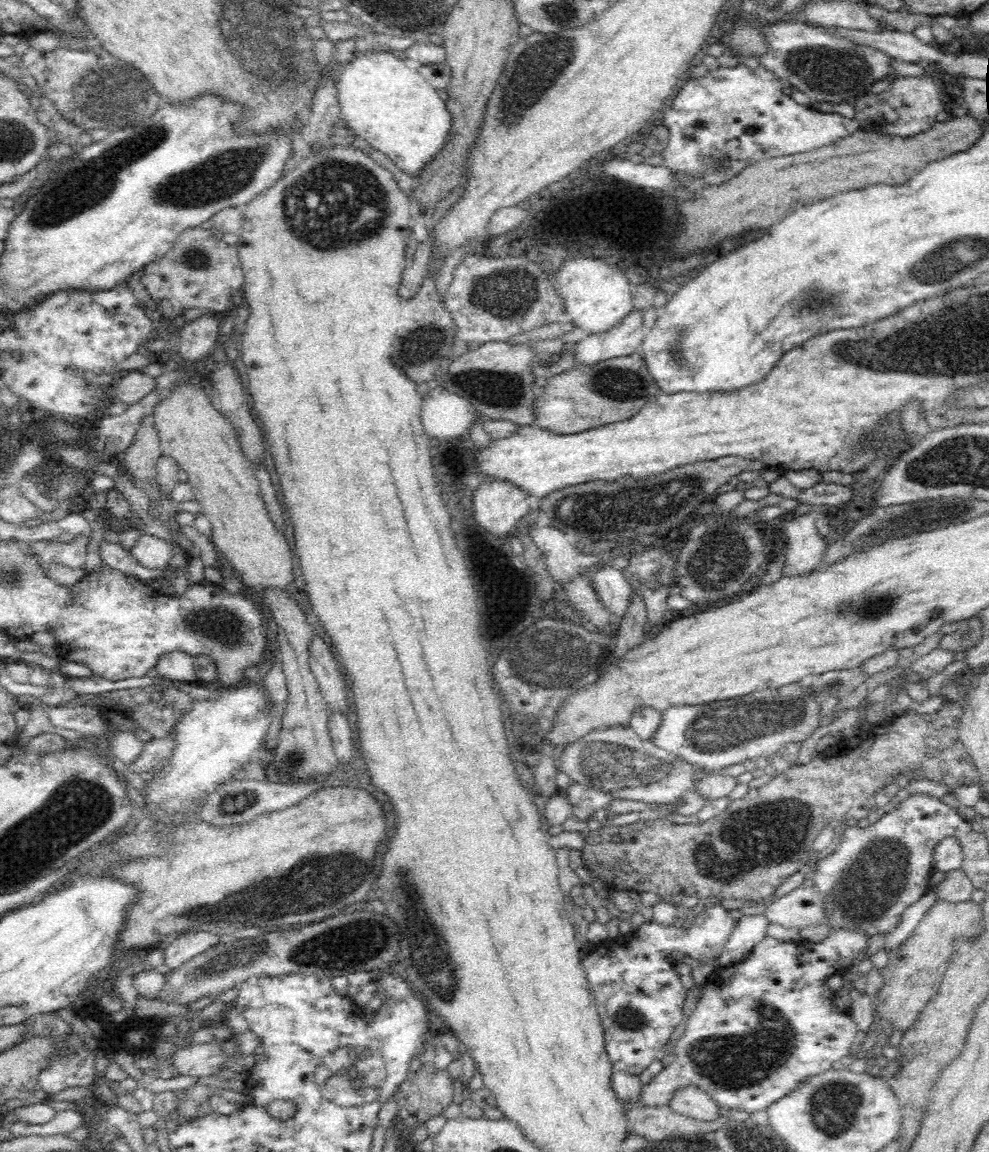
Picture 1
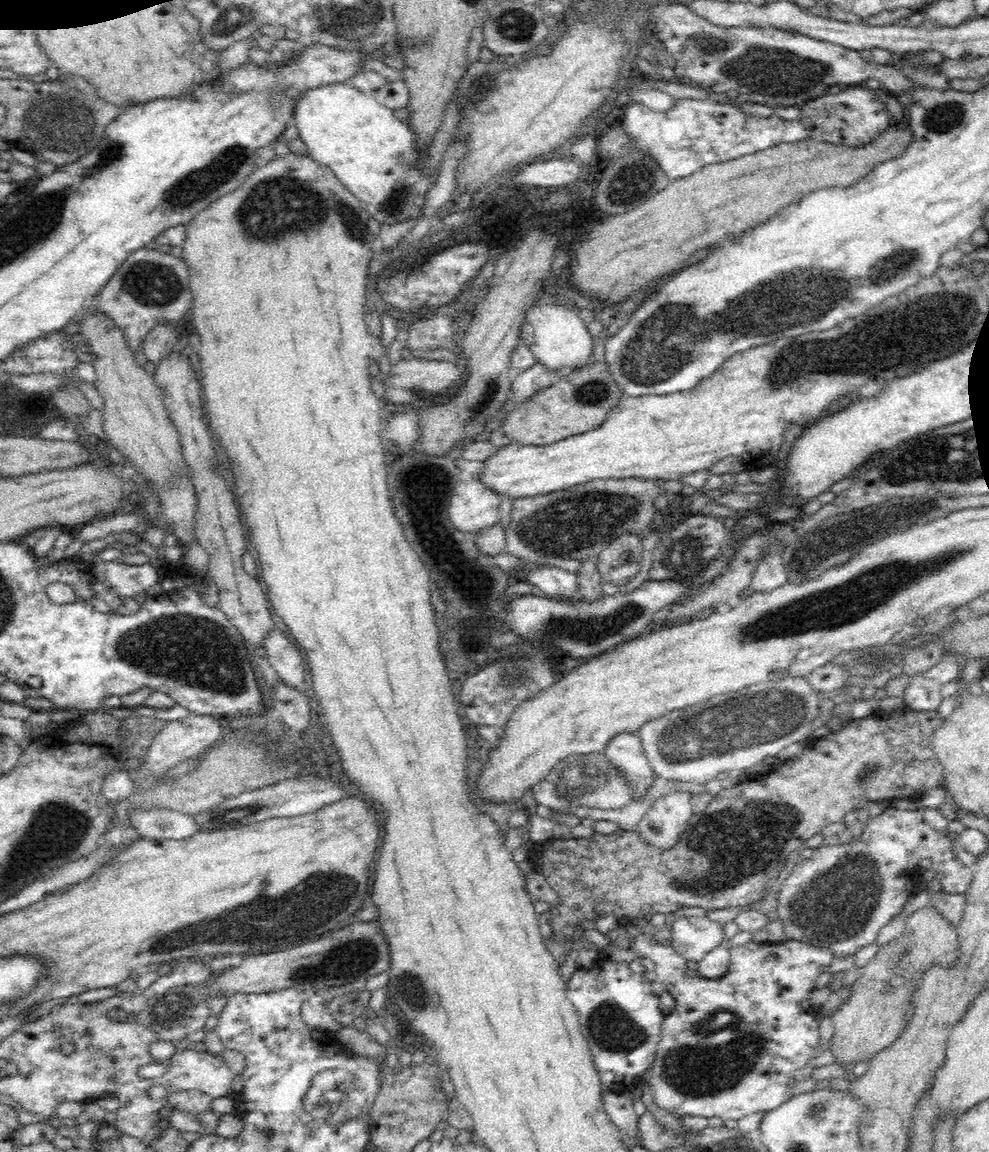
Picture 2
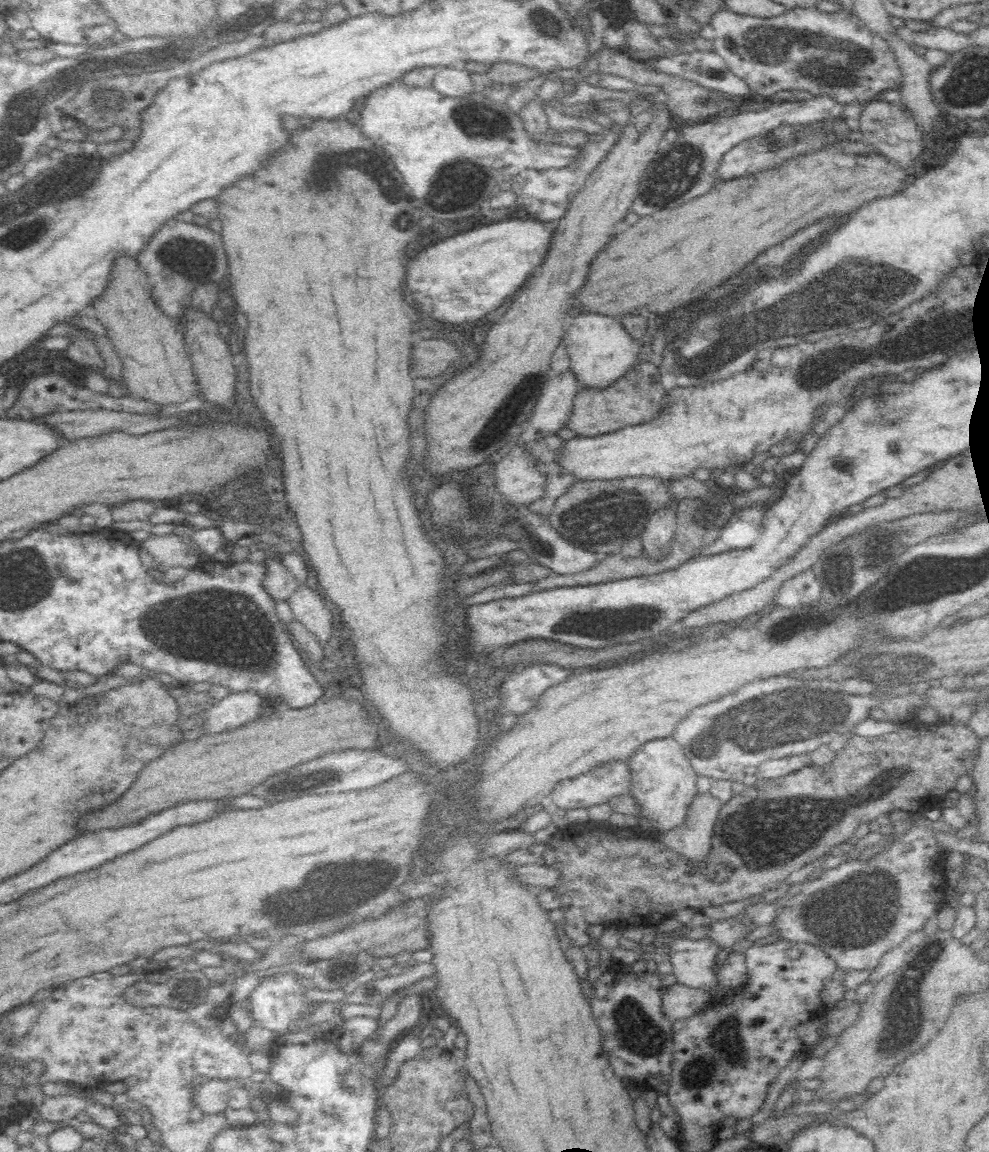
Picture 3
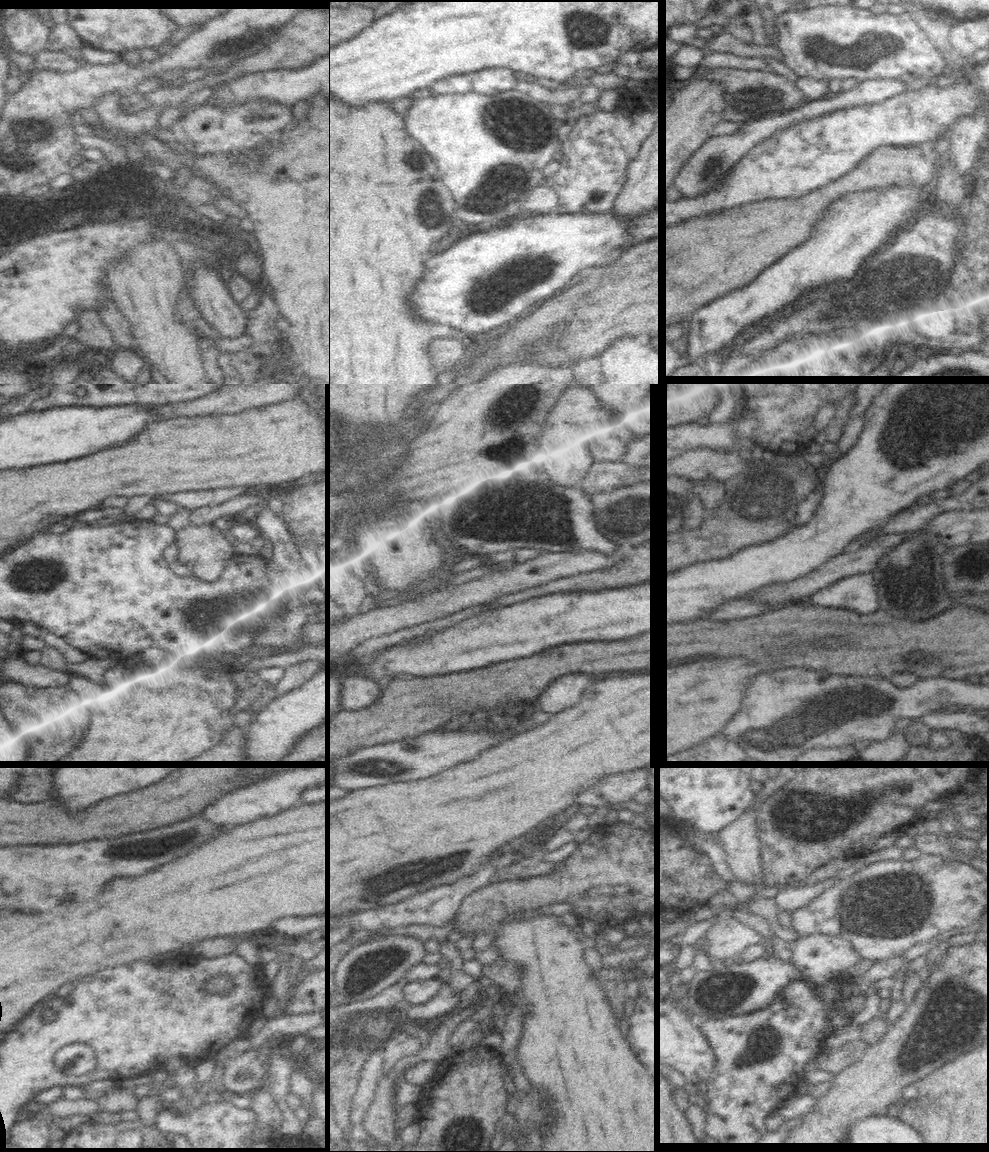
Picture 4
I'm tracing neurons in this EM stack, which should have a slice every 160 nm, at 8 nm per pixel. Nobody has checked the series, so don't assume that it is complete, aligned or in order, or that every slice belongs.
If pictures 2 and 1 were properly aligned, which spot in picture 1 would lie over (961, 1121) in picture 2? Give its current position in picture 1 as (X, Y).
(978, 1124)

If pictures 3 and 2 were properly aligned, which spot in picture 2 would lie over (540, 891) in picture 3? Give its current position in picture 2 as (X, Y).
(516, 903)

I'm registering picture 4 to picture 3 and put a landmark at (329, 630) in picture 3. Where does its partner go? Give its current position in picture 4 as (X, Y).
(364, 624)

